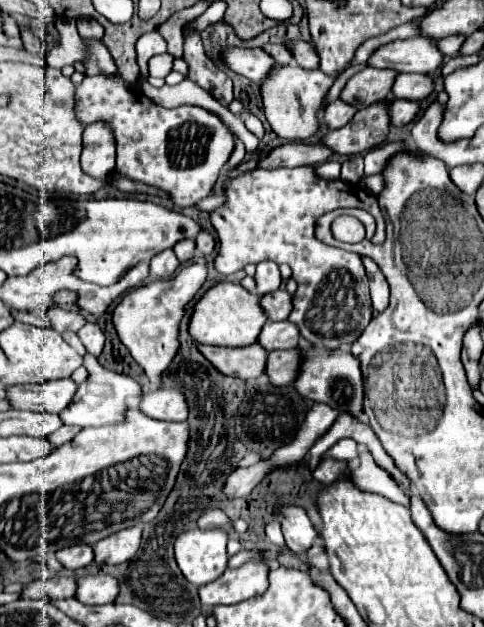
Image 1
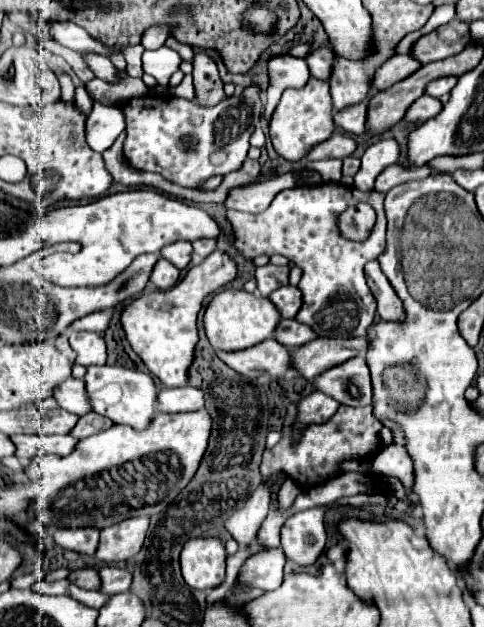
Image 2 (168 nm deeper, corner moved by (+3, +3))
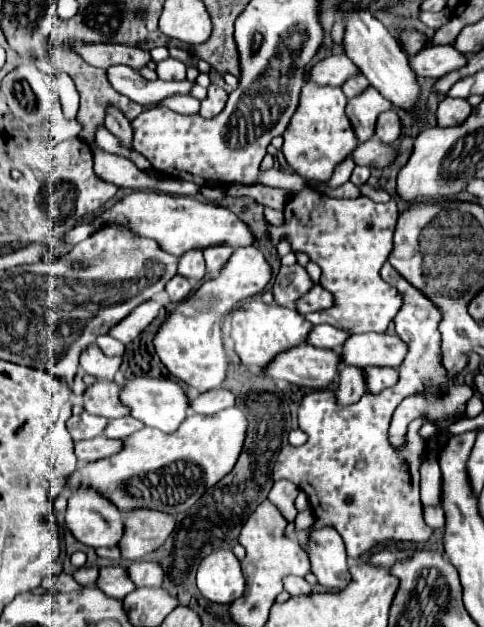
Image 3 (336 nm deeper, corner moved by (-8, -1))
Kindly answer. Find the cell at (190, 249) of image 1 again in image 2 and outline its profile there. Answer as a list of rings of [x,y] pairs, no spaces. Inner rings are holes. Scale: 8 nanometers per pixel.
[[[172,242],[172,246],[164,246],[162,256],[172,262],[176,268],[186,268],[192,258],[192,244],[190,242]]]

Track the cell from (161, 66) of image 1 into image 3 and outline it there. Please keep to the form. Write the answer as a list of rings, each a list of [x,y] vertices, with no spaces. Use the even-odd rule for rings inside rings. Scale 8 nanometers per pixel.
[[[167,58],[157,64],[157,74],[161,80],[183,80],[185,78],[185,64],[175,58]]]

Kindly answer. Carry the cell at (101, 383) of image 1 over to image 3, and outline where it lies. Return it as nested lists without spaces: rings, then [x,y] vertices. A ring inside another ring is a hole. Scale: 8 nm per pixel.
[[[135,378],[135,380],[123,382],[121,402],[131,408],[133,418],[141,420],[145,426],[159,428],[161,432],[167,432],[167,434],[175,432],[181,426],[189,410],[189,398],[185,390],[177,382],[165,380],[165,378]]]

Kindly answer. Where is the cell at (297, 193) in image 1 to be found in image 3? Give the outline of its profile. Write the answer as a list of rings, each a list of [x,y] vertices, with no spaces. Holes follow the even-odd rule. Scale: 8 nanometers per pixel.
[[[305,188],[301,194],[295,194],[285,204],[285,226],[269,226],[273,244],[287,236],[293,246],[293,252],[307,252],[311,260],[317,262],[323,270],[320,285],[335,294],[333,308],[305,316],[311,324],[331,324],[349,334],[387,330],[387,326],[403,306],[397,288],[383,282],[379,274],[393,248],[397,216],[399,208],[393,198],[387,204],[373,202],[367,196],[361,196],[357,200],[337,200],[323,196],[311,188]]]

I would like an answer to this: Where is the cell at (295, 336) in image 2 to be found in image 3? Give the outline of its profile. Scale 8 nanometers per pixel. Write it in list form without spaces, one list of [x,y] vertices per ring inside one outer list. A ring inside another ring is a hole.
[[[321,324],[321,326],[315,326],[307,338],[309,344],[317,346],[317,348],[331,348],[331,350],[341,350],[343,348],[343,342],[347,340],[347,332],[345,330],[339,330],[335,326],[327,326],[327,324]]]

